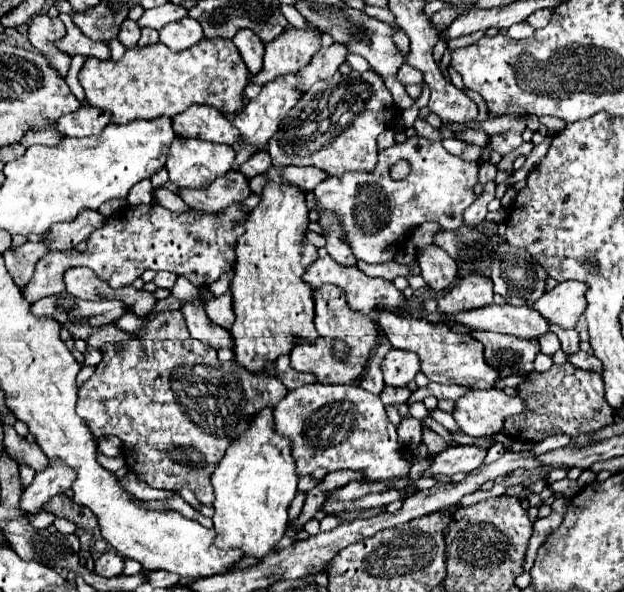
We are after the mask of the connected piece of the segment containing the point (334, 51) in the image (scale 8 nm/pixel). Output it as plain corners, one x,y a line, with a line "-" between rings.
333,43
327,49
319,49
319,53
315,53
311,63
299,71
299,77
301,77
299,91
305,93
313,83
321,79
327,81
339,69
339,65
345,63
345,55
347,55
347,49
339,43

